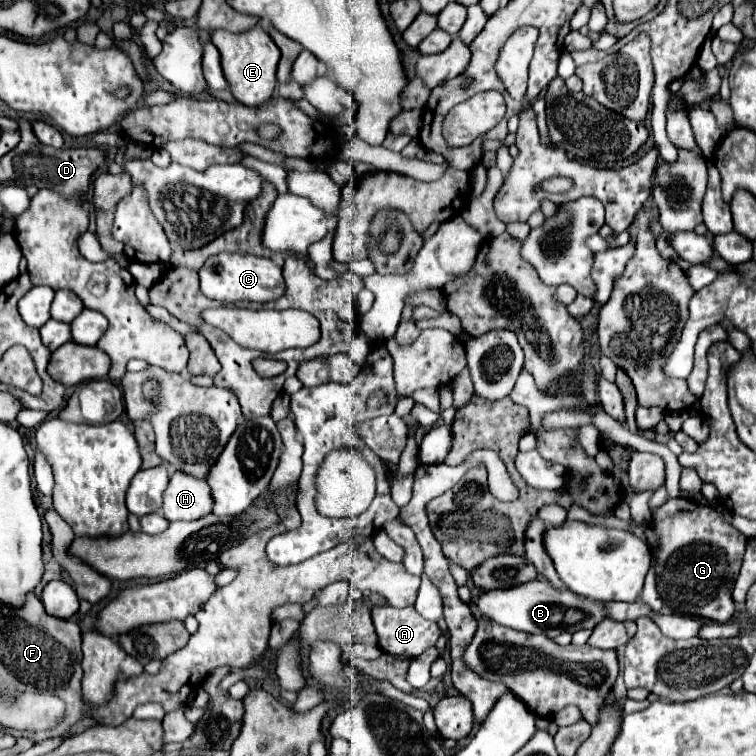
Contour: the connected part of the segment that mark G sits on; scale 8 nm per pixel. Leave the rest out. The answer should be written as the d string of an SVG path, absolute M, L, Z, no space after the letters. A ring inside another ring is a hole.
M675 498L655 508L651 528L661 538L661 546L657 548L657 590L661 600L675 614L727 622L735 612L729 590L733 590L733 578L737 578L737 570L741 568L741 554L745 554L747 538L731 524L725 524L713 508L699 506L687 498Z

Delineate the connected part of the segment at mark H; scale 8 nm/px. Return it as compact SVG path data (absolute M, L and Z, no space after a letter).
M179 470L173 472L163 494L163 516L169 522L197 520L209 514L211 508L211 490L203 478L193 478L189 474L181 474Z

